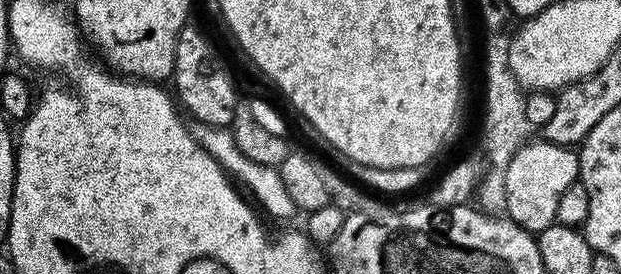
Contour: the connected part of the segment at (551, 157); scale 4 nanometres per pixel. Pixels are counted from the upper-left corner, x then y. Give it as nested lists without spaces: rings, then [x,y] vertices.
[[[542,139],[528,140],[513,155],[508,173],[505,175],[505,195],[508,197],[506,216],[516,221],[522,229],[538,235],[545,227],[556,224],[557,202],[561,199],[561,194],[577,180],[579,180],[579,155],[574,148],[555,145],[552,141]]]

